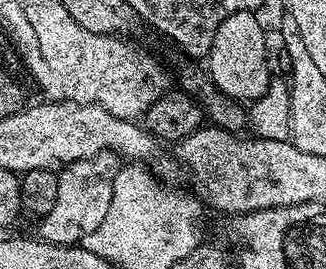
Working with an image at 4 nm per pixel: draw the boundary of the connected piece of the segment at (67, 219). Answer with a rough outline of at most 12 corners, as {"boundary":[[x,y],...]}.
{"boundary":[[108,150],[57,172],[37,238],[62,247],[104,221],[120,157]]}

